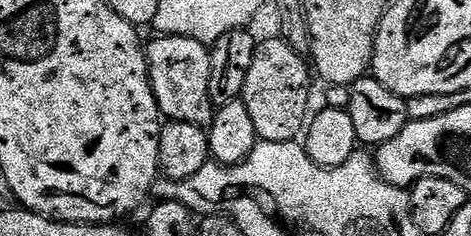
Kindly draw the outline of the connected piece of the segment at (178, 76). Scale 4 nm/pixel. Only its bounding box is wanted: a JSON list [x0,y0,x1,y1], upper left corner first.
[145,35,215,128]

